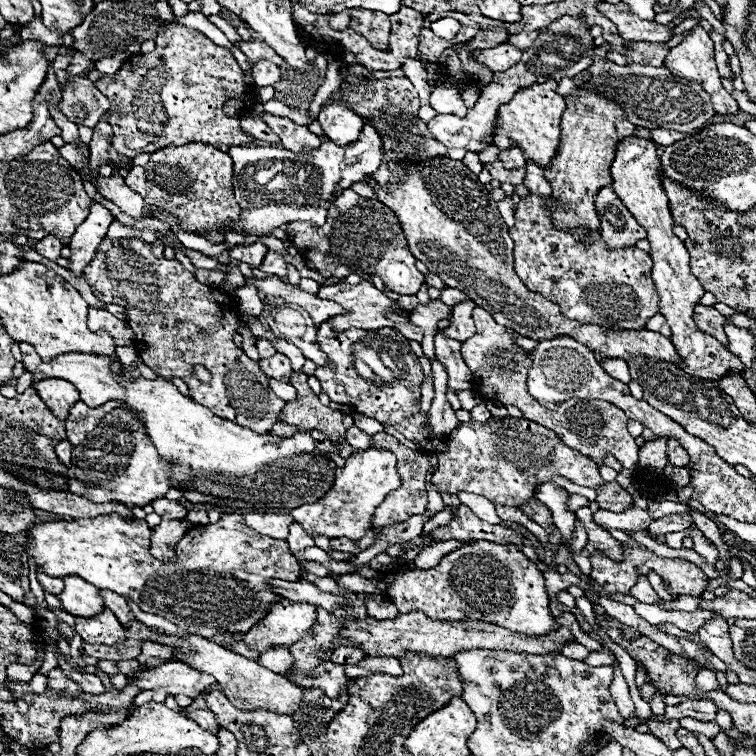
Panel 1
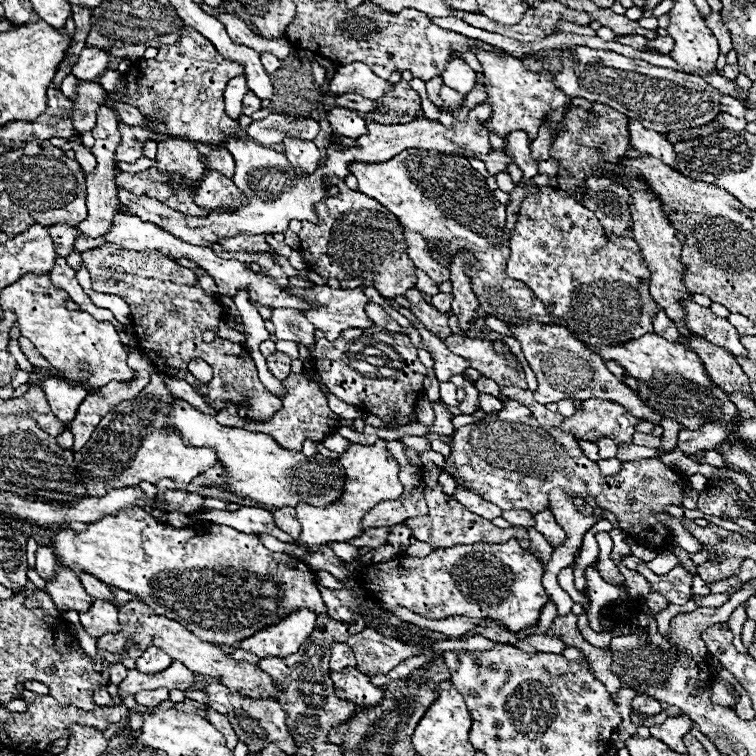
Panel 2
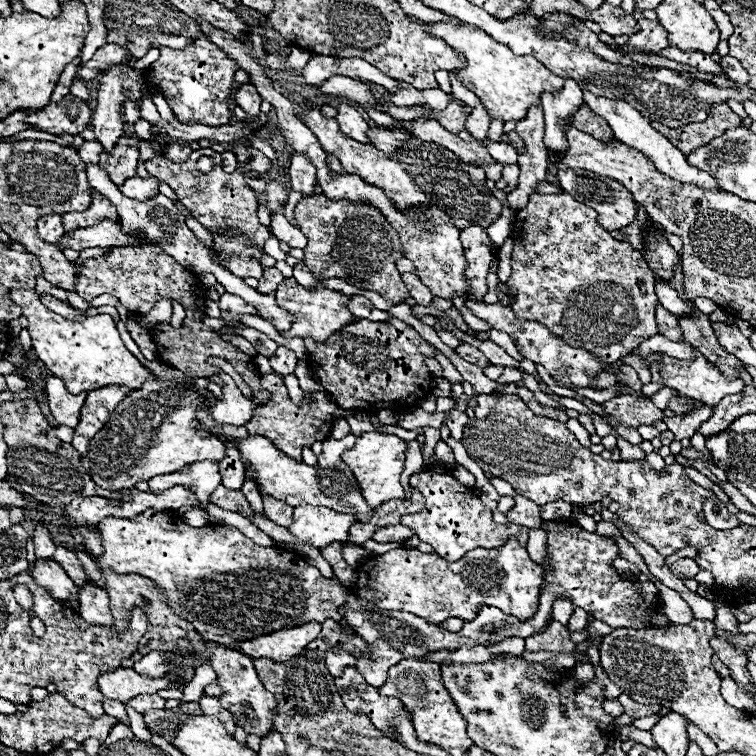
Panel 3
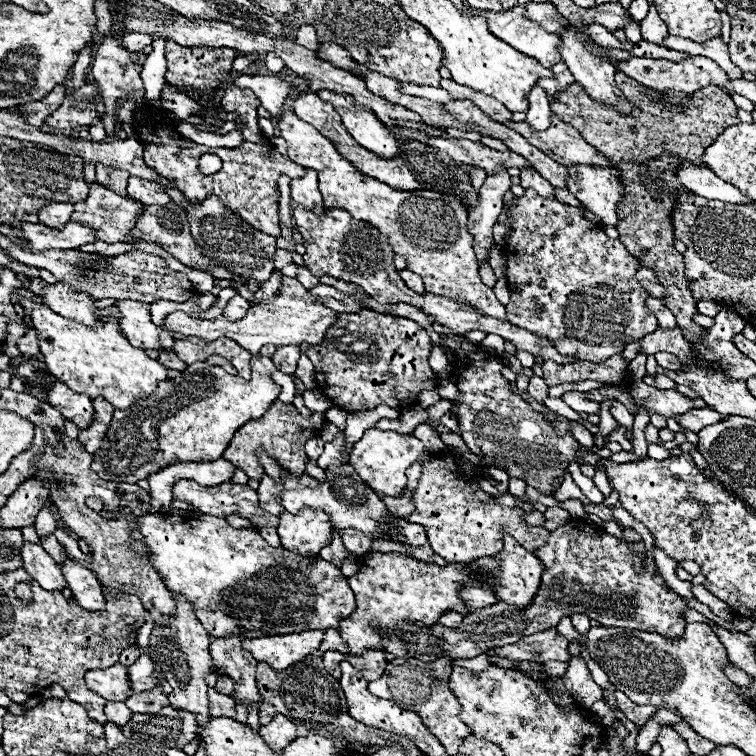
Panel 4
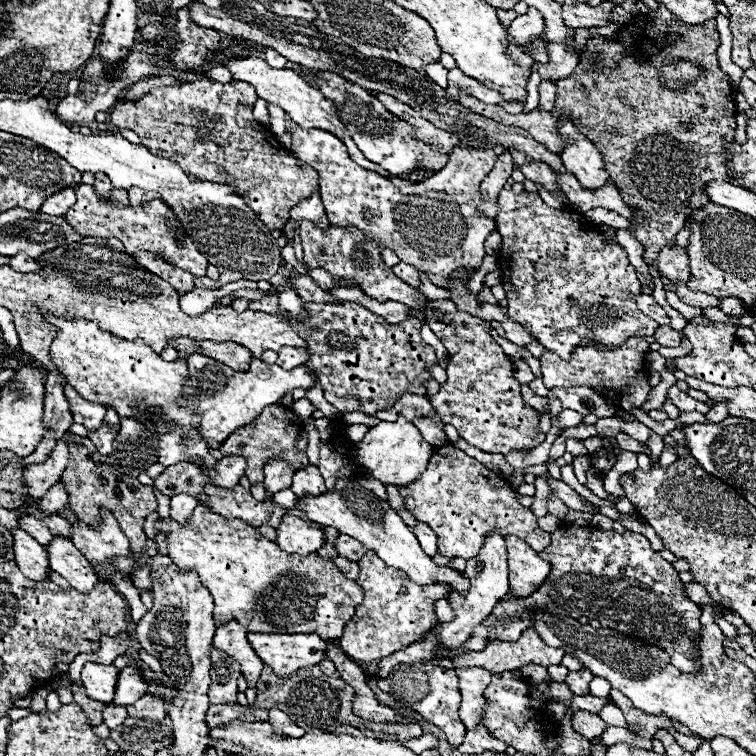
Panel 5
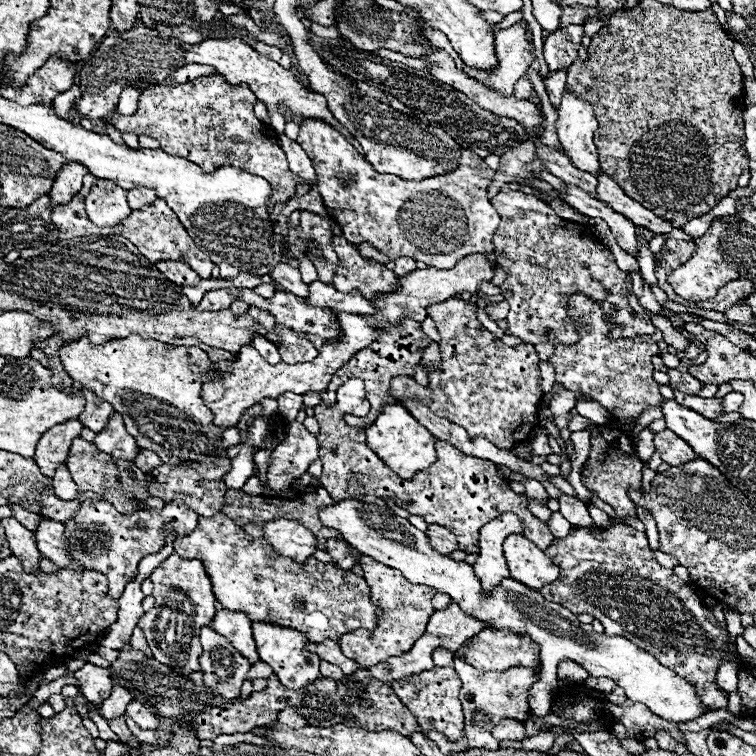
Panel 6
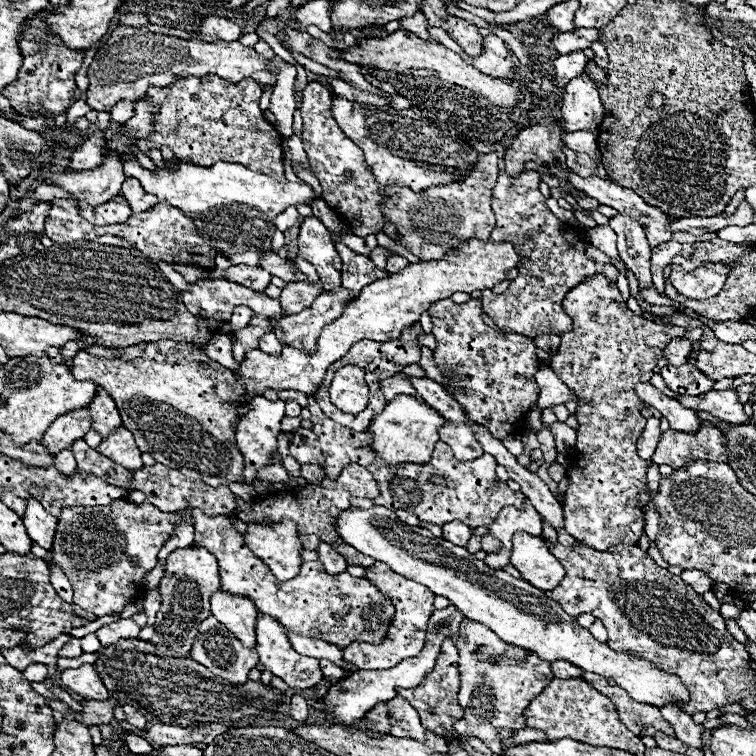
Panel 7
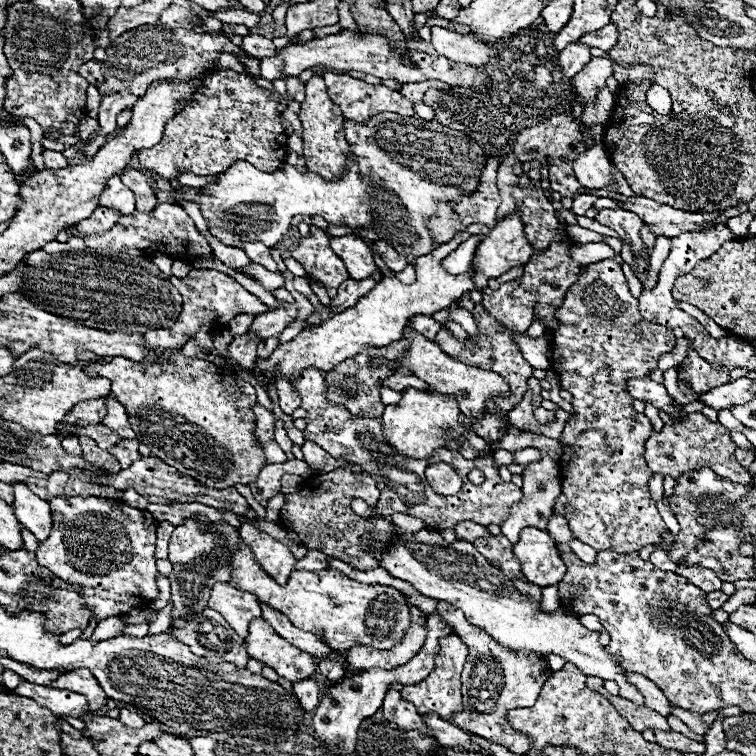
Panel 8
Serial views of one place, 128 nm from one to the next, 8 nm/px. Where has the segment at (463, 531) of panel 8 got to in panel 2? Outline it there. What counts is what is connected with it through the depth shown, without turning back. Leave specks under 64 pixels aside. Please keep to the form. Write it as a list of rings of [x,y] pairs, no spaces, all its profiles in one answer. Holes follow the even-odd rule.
[[[370,528],[370,530],[364,530],[362,536],[348,540],[348,542],[358,548],[364,548],[364,546],[378,548],[382,544],[388,544],[388,534],[390,534],[390,528]]]

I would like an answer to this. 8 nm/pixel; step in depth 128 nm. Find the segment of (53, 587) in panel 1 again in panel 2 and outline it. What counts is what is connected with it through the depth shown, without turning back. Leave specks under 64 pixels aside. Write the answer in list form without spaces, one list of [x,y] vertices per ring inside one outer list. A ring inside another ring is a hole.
[[[38,546],[36,550],[36,570],[44,580],[50,580],[50,576],[54,576],[54,568],[56,568],[56,554],[50,546]]]

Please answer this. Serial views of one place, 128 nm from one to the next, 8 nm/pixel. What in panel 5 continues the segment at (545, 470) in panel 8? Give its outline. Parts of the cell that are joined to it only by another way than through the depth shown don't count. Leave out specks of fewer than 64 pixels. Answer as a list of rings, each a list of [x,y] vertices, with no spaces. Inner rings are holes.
[[[492,530],[486,534],[484,546],[480,548],[480,554],[470,558],[466,562],[466,576],[470,576],[470,592],[468,596],[458,596],[456,592],[448,594],[448,602],[454,610],[454,618],[452,622],[438,622],[436,626],[432,626],[430,634],[426,638],[422,638],[420,642],[410,644],[410,648],[402,650],[402,652],[394,652],[394,656],[386,656],[386,660],[378,662],[378,678],[386,678],[396,666],[400,664],[428,664],[430,660],[436,658],[438,648],[458,648],[462,646],[474,632],[476,626],[482,624],[482,620],[486,616],[490,616],[490,612],[494,610],[494,606],[498,604],[498,600],[502,600],[508,592],[508,566],[506,566],[506,550],[504,550],[504,536],[498,530]]]

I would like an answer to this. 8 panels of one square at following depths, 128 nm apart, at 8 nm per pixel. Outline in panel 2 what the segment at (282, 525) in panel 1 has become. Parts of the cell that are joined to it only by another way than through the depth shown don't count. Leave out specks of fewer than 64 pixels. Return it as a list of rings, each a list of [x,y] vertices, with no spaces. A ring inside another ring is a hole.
[[[242,506],[236,512],[210,510],[210,512],[198,512],[198,514],[194,514],[194,518],[204,520],[204,522],[214,522],[214,524],[226,524],[226,526],[238,528],[240,532],[246,532],[246,534],[270,534],[282,542],[295,542],[290,534],[286,534],[274,524],[272,514],[264,508]]]

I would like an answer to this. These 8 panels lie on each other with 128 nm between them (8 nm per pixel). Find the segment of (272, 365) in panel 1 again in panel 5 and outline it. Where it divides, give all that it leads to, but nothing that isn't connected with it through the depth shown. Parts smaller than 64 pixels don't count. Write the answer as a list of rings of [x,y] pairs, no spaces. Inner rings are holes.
[[[280,348],[276,364],[282,368],[294,368],[298,364],[306,364],[308,358],[308,348]]]

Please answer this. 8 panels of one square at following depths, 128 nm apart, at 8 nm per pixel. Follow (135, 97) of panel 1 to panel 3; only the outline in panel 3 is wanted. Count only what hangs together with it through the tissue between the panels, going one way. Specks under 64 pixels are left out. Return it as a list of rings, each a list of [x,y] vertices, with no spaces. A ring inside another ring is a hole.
[[[216,44],[212,46],[188,46],[184,50],[174,48],[160,48],[160,58],[150,66],[150,70],[144,70],[144,78],[148,82],[148,88],[166,96],[172,112],[178,116],[184,124],[206,124],[206,126],[224,126],[230,124],[232,112],[230,112],[230,92],[234,84],[234,72],[238,70],[238,62],[228,58]],[[118,140],[112,152],[102,152],[100,162],[102,168],[110,174],[112,182],[122,186],[128,178],[136,176],[138,162],[138,142],[136,140]]]

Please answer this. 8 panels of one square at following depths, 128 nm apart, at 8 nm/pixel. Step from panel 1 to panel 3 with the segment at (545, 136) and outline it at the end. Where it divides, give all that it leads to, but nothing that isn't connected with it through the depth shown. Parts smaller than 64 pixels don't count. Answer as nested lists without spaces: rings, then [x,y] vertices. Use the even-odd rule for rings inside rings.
[[[450,18],[446,22],[424,22],[424,28],[432,36],[442,38],[448,46],[452,46],[466,58],[466,66],[456,70],[456,80],[476,92],[490,118],[502,118],[504,122],[522,120],[530,104],[534,104],[534,100],[540,100],[542,92],[562,88],[562,78],[548,72],[538,60],[534,60],[532,56],[516,56],[508,46],[492,40],[484,30],[476,26],[458,24],[458,20]]]

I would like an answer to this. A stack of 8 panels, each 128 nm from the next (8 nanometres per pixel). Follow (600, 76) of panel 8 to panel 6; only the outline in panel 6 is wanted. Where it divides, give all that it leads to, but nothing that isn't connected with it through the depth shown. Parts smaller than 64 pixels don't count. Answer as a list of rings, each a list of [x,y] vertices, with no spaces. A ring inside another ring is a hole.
[[[564,92],[562,104],[558,106],[558,138],[576,168],[584,172],[600,172],[598,150],[594,146],[594,132],[598,120],[592,112],[592,104],[572,92]]]

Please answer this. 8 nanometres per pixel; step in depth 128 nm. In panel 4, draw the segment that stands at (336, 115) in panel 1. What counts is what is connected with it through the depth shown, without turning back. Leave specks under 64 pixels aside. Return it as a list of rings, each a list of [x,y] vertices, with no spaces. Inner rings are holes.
[[[320,90],[318,96],[334,104],[336,112],[342,116],[342,124],[354,136],[354,140],[376,154],[378,158],[392,160],[400,152],[400,142],[390,132],[390,128],[378,120],[378,116],[360,104],[354,102],[350,94],[336,94],[332,90]]]

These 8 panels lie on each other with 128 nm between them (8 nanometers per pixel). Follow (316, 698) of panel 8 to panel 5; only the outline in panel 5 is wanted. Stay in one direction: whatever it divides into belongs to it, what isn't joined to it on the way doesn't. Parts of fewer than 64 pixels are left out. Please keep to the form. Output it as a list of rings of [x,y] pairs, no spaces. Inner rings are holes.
[[[272,708],[270,710],[270,724],[278,730],[278,734],[284,734],[284,736],[304,736],[304,730],[300,726],[296,726],[288,718],[288,714],[284,714],[278,708]]]

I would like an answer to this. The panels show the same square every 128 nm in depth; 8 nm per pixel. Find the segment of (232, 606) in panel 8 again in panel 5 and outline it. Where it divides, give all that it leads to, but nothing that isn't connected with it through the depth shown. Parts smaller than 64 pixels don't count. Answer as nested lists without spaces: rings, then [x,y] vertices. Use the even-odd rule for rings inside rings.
[[[236,620],[224,622],[222,626],[216,628],[214,646],[222,648],[224,652],[230,652],[230,656],[234,656],[242,664],[242,674],[248,680],[248,686],[254,686],[258,682],[264,664],[258,658],[258,654],[252,650],[246,638],[246,630]]]

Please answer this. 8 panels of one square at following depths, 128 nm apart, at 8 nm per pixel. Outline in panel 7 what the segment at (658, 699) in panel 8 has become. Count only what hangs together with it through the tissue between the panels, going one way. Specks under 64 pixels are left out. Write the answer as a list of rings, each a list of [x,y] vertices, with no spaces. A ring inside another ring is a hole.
[[[674,704],[660,706],[660,712],[662,712],[662,716],[672,724],[676,736],[678,736],[682,742],[686,742],[688,746],[702,748],[702,732],[704,732],[704,728],[702,728],[700,724],[694,724],[690,714],[684,714],[682,708],[678,708],[678,706],[674,706]]]

